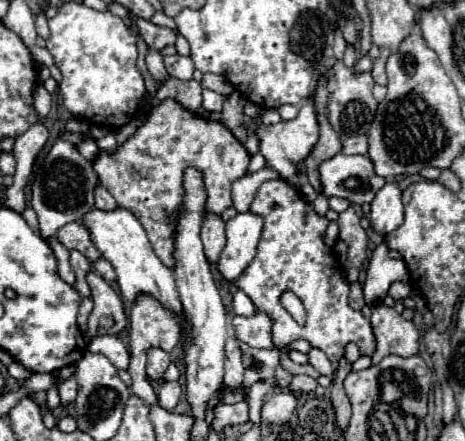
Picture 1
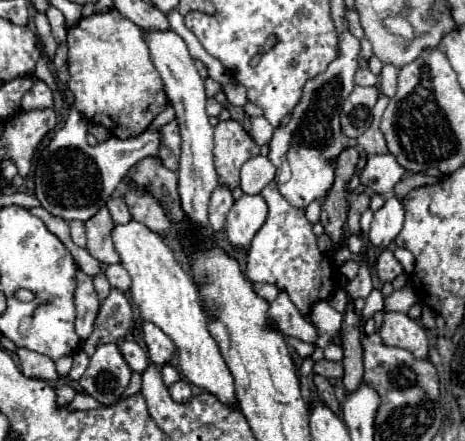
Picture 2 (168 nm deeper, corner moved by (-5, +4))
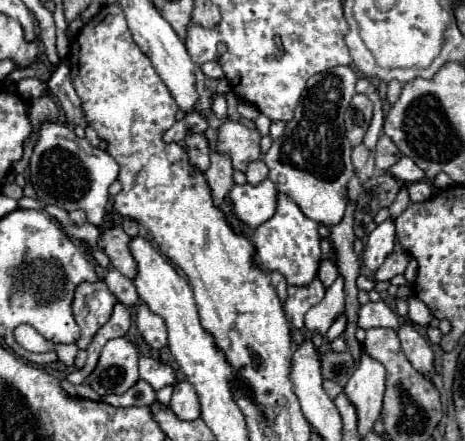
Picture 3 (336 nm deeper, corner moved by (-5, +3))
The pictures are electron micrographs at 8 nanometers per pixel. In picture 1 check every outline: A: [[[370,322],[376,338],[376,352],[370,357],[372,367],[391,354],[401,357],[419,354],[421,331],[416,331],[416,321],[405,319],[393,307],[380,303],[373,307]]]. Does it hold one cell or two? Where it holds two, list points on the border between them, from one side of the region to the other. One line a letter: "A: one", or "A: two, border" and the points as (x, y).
A: one

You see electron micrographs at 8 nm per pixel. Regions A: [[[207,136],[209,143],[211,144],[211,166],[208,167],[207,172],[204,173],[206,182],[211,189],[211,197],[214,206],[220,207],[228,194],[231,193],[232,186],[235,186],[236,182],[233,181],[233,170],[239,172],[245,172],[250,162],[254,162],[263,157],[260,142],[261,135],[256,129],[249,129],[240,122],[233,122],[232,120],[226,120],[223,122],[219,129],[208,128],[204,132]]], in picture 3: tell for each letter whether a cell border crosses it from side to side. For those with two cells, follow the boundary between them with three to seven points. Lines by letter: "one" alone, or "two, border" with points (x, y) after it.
A: two, border (217, 129), (215, 148), (228, 157), (234, 169)

